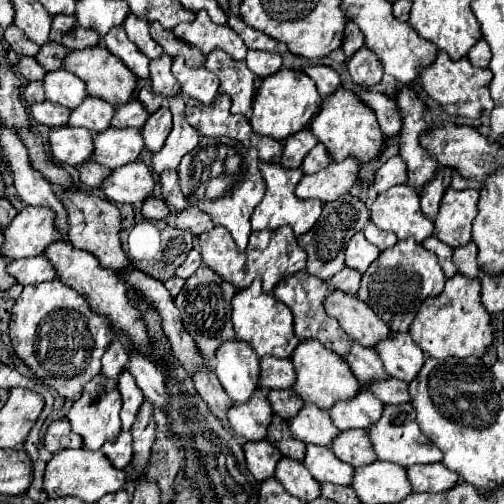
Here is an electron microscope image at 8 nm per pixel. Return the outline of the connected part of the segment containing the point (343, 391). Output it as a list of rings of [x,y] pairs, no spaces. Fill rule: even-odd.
[[[301,340],[291,354],[291,362],[297,374],[295,386],[291,390],[295,390],[295,394],[299,394],[299,398],[303,398],[303,402],[307,404],[315,404],[327,410],[333,402],[347,400],[359,392],[359,380],[355,378],[355,374],[351,374],[347,362],[339,358],[339,354],[325,350],[325,346],[319,340]]]

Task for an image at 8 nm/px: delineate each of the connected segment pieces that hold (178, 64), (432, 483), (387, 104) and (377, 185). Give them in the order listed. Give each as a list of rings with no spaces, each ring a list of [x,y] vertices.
[[[173,58],[173,76],[181,84],[181,92],[189,98],[197,98],[203,104],[209,104],[219,92],[219,78],[207,68],[187,68],[183,58]]]
[[[441,462],[427,466],[409,466],[407,478],[411,482],[413,492],[443,492],[455,486],[459,476],[447,470]]]
[[[369,90],[359,92],[359,98],[367,102],[367,106],[375,112],[383,138],[395,138],[401,130],[401,114],[397,110],[395,100],[391,100],[381,92],[369,92]]]
[[[395,156],[395,158],[389,158],[377,172],[375,172],[375,178],[373,178],[373,184],[371,188],[375,192],[385,192],[389,190],[391,186],[397,186],[397,184],[405,184],[407,182],[407,166],[405,162]]]

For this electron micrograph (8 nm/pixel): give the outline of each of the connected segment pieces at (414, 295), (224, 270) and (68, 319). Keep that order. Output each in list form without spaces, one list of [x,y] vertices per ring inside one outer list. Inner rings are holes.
[[[369,224],[365,228],[365,238],[371,244],[375,244],[379,250],[383,250],[383,252],[379,254],[379,258],[363,274],[361,288],[359,288],[357,296],[367,306],[371,306],[375,310],[375,314],[379,318],[383,318],[383,322],[387,322],[387,326],[391,330],[405,332],[405,330],[409,330],[409,326],[411,326],[411,322],[413,322],[419,306],[423,304],[423,300],[429,298],[429,296],[441,294],[447,278],[445,278],[445,274],[443,274],[443,270],[441,270],[435,254],[431,254],[429,250],[425,250],[413,238],[397,242],[395,234],[381,232],[375,224]]]
[[[215,226],[215,228],[199,234],[199,248],[201,248],[203,262],[211,270],[215,270],[223,280],[237,286],[237,290],[243,290],[243,288],[251,286],[251,282],[255,278],[261,278],[263,290],[271,292],[279,280],[305,270],[305,260],[307,260],[307,254],[303,254],[303,250],[297,244],[297,238],[289,226],[281,226],[277,232],[271,232],[271,230],[253,232],[245,252],[237,252],[237,246],[235,246],[229,230],[225,230],[223,226]]]
[[[59,278],[51,282],[43,282],[39,286],[23,288],[21,296],[17,298],[9,322],[9,336],[15,350],[15,356],[49,388],[55,388],[63,398],[77,400],[83,386],[101,372],[101,358],[111,344],[111,324],[101,314],[95,314],[91,306],[87,306],[85,298],[79,296],[77,290],[63,286]]]

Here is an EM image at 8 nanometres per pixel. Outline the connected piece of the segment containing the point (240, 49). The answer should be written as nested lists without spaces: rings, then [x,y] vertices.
[[[203,10],[197,12],[193,22],[175,26],[173,34],[179,40],[199,48],[203,54],[209,54],[215,48],[225,50],[235,60],[245,60],[245,54],[247,54],[247,46],[243,46],[243,40],[229,26],[211,22],[207,12]]]

